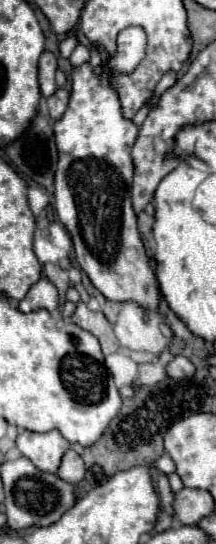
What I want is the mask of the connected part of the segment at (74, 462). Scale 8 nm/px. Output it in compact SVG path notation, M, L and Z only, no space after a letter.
M70 448L64 458L62 458L62 464L60 464L60 470L58 470L58 476L70 484L78 484L86 474L86 468L84 468L84 460Z

